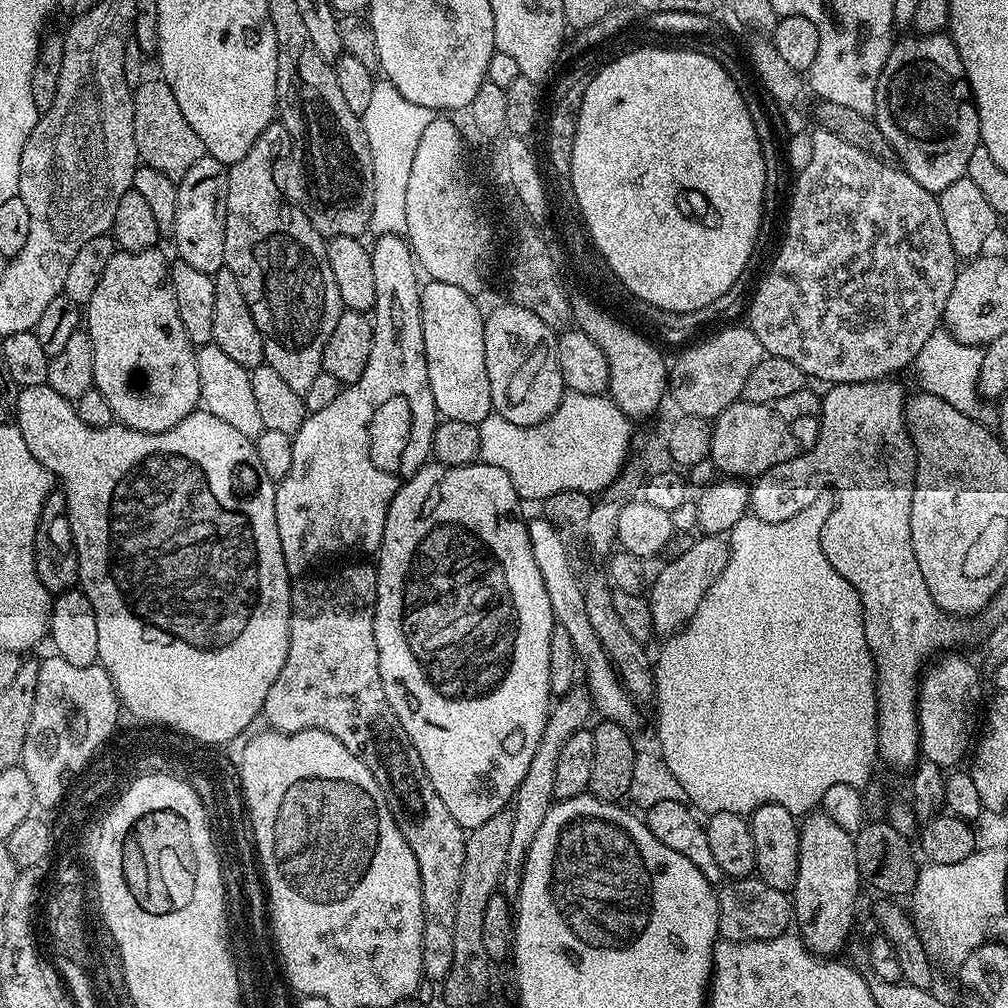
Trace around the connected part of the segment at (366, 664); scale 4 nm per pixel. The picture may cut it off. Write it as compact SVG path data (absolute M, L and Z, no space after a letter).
M370 563L356 564L353 568L344 568L337 576L312 576L305 575L297 579L292 584L292 613L288 623L288 653L286 662L282 670L278 670L278 678L274 678L274 686L266 693L263 714L267 718L269 725L278 732L301 732L304 728L320 728L324 732L334 734L350 754L358 757L374 774L378 786L384 791L384 796L388 799L388 808L392 811L392 817L400 827L400 833L406 838L414 858L418 858L418 872L422 882L422 906L424 907L424 933L422 934L422 966L424 975L429 981L436 980L442 982L450 970L450 965L454 963L454 922L456 921L456 911L458 910L458 888L462 886L462 862L466 862L466 830L458 822L454 822L454 814L446 810L446 805L442 803L442 798L438 798L438 790L430 782L426 774L426 766L422 766L422 758L418 758L418 750L414 750L414 742L408 740L406 730L402 722L398 722L398 714L390 706L386 698L386 690L382 686L382 678L378 670L378 642L374 638L374 618L376 617L376 569Z

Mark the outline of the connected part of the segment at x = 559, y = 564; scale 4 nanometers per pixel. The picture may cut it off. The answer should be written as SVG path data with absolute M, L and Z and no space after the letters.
M538 516L533 521L531 519L527 525L534 560L538 564L538 570L542 572L542 580L549 595L552 617L557 625L566 630L570 634L570 638L573 639L576 654L580 658L584 675L586 674L586 681L584 682L591 694L593 709L603 719L614 721L615 724L620 724L626 729L633 729L633 725L640 718L639 705L625 690L625 686L621 683L605 648L601 646L598 636L594 633L586 609L584 588L572 566L570 554L559 533L561 532L559 527L544 516Z

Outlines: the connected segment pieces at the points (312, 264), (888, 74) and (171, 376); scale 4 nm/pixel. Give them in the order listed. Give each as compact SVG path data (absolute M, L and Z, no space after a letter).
M273 122L258 134L258 142L246 150L246 158L234 162L228 168L228 189L226 190L226 218L224 219L224 262L238 278L242 286L242 298L254 314L254 326L262 334L264 343L264 363L274 366L278 374L295 392L304 393L314 378L322 370L322 354L334 326L342 311L338 285L334 283L334 270L330 270L328 246L325 237L310 222L307 211L296 204L291 204L284 197L280 184L272 174L272 167L279 160L293 155L294 145L290 130L279 122Z
M936 32L933 36L917 35L915 39L916 40L904 40L901 44L900 41L893 43L890 54L886 58L886 66L882 66L882 74L878 78L874 119L878 130L882 130L886 142L891 146L895 159L899 161L904 171L910 174L910 178L914 178L914 182L918 182L918 186L922 186L926 190L939 194L942 190L946 190L946 186L951 186L954 182L958 182L958 178L968 175L970 154L974 154L974 150L981 147L980 119L976 113L976 102L972 98L972 88L968 84L968 77L964 74L962 58L958 54L956 44L952 40L951 35L945 34L944 32Z
M118 250L86 305L86 331L94 346L92 383L110 402L113 417L139 432L165 432L200 404L196 348L186 338L172 293L170 264L160 250Z

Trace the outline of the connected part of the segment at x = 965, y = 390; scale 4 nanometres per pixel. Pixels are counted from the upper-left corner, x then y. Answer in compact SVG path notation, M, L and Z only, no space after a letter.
M947 330L930 334L930 339L927 340L926 346L922 346L914 365L916 376L920 379L919 387L942 398L942 402L950 402L954 410L962 410L962 414L975 417L982 403L978 391L978 370L982 366L983 353L983 347L966 344Z

